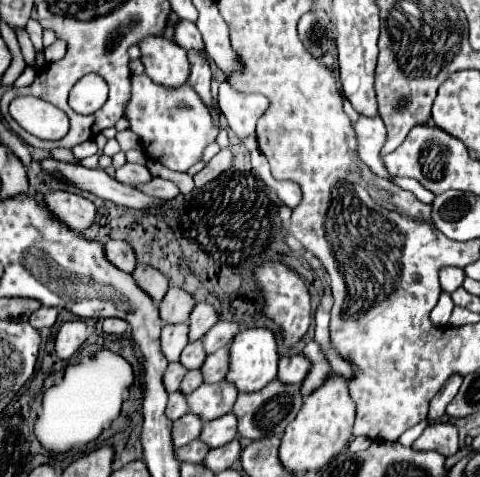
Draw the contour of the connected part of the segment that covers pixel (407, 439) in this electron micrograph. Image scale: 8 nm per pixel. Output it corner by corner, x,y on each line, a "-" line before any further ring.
424,419
422,423
418,423
418,425
416,425
416,427
412,427
410,431
406,431
398,441
402,441
402,445
412,445
412,443
418,439
418,435
426,429
426,425
428,425
428,421

